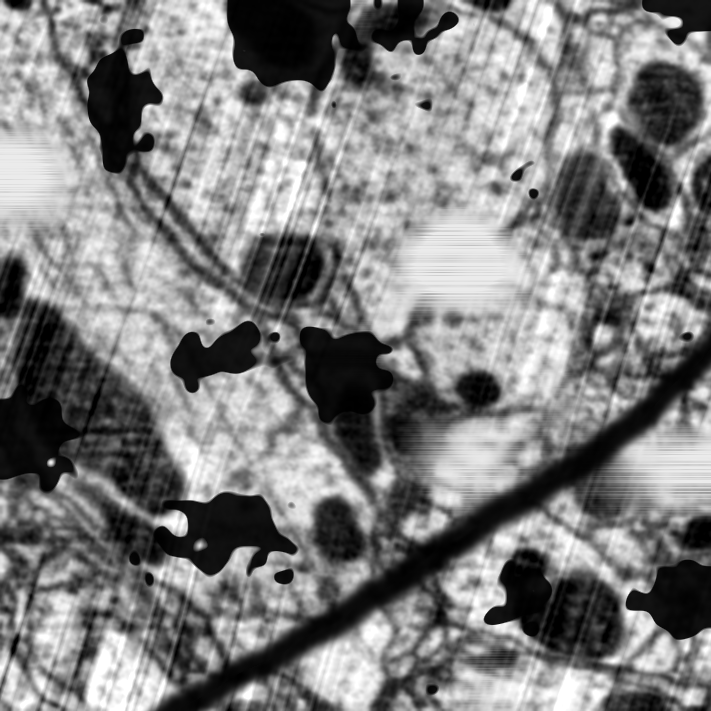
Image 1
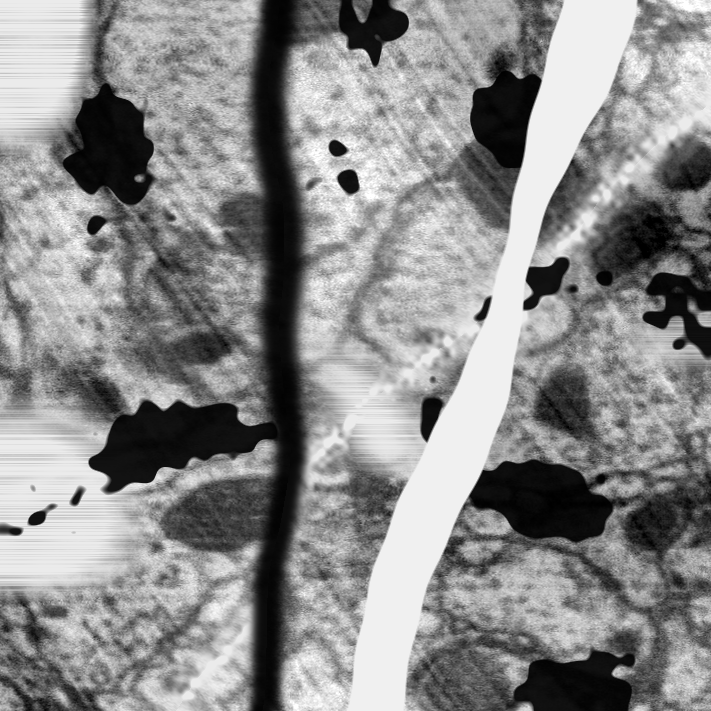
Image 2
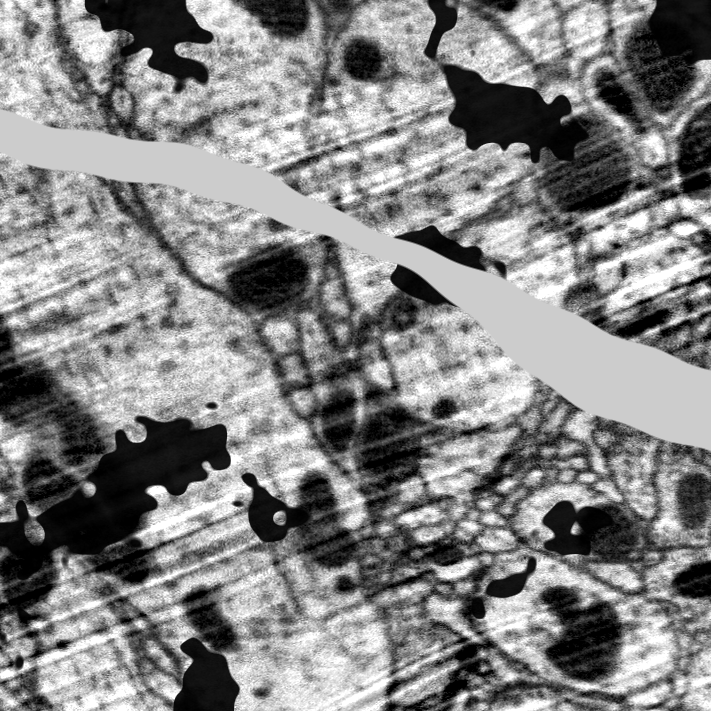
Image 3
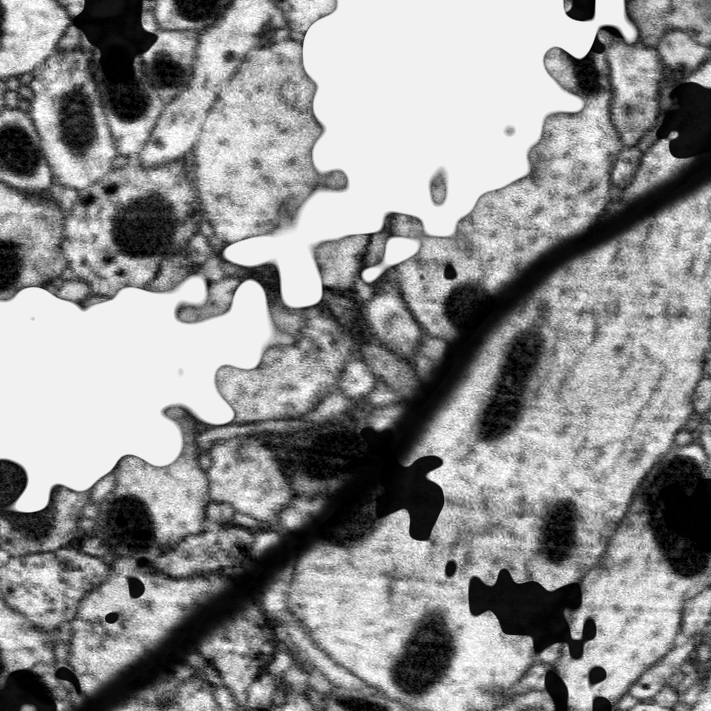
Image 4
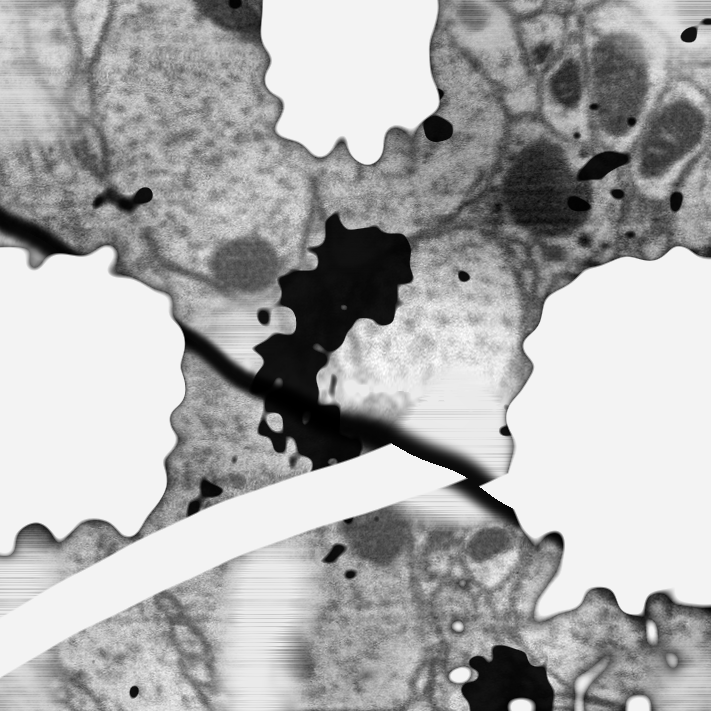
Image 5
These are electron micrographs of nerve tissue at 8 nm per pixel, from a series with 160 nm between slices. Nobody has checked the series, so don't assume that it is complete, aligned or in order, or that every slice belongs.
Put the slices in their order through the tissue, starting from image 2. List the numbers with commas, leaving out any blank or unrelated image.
2, 1, 3, 5, 4

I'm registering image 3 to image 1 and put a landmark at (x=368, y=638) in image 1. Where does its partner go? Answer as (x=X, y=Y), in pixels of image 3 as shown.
(x=386, y=681)

